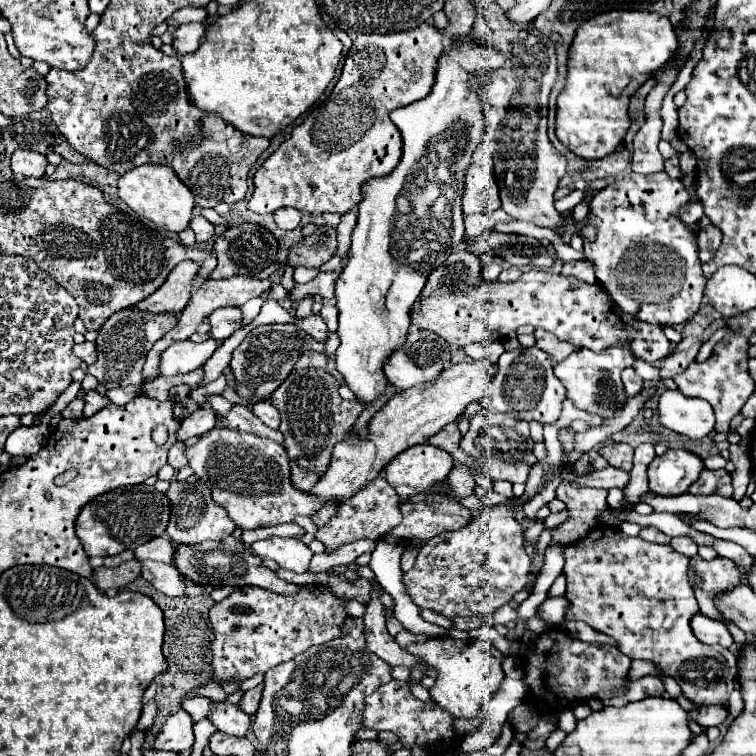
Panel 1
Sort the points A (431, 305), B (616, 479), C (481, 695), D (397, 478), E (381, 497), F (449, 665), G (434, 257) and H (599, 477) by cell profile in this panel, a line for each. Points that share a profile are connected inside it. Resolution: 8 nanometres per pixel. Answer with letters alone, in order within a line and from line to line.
A
B H
C F
D
E
G

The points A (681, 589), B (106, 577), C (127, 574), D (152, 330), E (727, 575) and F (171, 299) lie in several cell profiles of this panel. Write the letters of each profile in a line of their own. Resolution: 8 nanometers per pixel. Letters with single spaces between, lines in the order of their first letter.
A
B C
D
E
F

